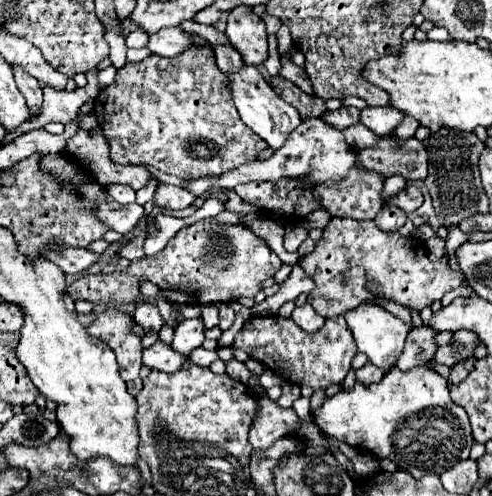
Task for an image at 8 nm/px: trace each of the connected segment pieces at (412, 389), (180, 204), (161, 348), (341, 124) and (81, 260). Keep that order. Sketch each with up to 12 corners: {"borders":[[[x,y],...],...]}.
{"borders":[[[429,366],[313,412],[415,478],[469,458],[467,412]],[[159,184],[155,204],[167,210],[185,210],[195,196],[179,186]],[[157,340],[143,350],[143,364],[159,372],[177,372],[185,356]],[[341,106],[323,116],[329,126],[343,130],[359,122],[359,108]],[[87,248],[45,252],[65,274],[79,274],[99,260]]]}

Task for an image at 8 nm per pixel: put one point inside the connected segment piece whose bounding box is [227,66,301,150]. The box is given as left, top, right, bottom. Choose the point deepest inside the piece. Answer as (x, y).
(269, 115)

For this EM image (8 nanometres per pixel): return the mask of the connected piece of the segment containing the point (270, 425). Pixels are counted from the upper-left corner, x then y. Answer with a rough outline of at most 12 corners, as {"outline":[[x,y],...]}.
{"outline":[[267,394],[257,396],[249,430],[253,448],[301,428],[293,408],[283,410]]}

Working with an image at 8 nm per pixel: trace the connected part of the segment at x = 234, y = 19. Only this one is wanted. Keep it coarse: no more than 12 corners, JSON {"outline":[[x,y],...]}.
{"outline":[[249,6],[229,12],[225,36],[245,64],[267,60],[263,20]]}

